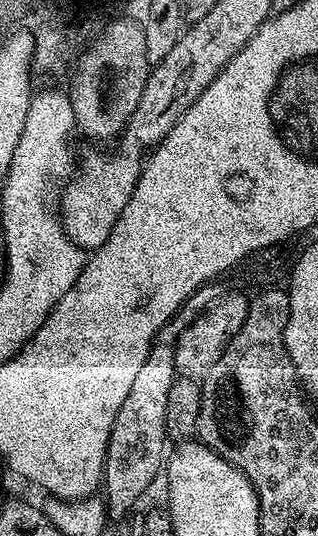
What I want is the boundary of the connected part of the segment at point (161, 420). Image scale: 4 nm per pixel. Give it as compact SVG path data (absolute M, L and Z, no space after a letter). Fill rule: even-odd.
M210 283L198 288L177 309L176 315L167 323L163 323L163 327L159 327L159 331L153 337L153 344L147 350L147 359L143 359L139 372L135 375L135 383L131 383L131 391L127 391L127 399L123 399L123 407L119 407L119 415L115 415L115 423L111 427L111 435L105 452L105 471L103 474L103 493L104 489L106 493L103 500L110 518L125 516L125 518L128 518L134 512L134 510L132 511L133 504L148 491L149 484L156 477L158 480L159 474L162 472L163 462L167 457L167 448L165 449L165 443L167 444L165 416L167 415L168 392L171 391L175 378L173 364L175 363L177 340L181 338L181 333L187 331L187 327L201 313L204 313L213 302L222 296L223 291L220 291L218 287L218 284Z

